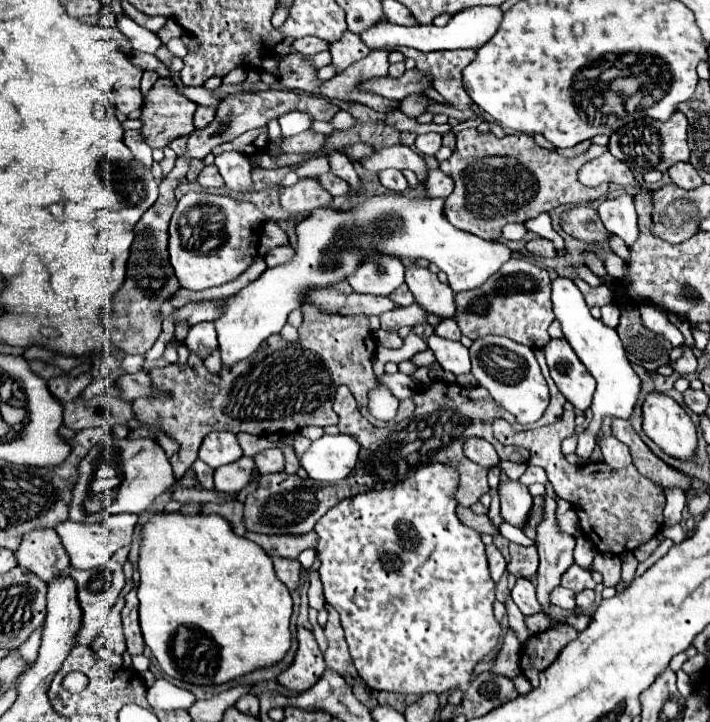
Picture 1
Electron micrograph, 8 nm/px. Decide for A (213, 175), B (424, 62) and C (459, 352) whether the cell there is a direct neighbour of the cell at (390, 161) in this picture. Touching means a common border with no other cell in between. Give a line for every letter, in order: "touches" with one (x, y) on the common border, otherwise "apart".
A: apart
B: apart
C: apart

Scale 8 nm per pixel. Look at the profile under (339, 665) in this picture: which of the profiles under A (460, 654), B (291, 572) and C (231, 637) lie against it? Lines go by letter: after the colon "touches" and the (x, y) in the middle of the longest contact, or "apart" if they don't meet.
A: touches (345, 640)
B: apart
C: apart

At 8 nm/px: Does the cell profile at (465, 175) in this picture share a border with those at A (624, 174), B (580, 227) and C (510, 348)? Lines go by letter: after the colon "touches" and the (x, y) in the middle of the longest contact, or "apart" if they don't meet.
A: touches (583, 165)
B: touches (580, 204)
C: apart

